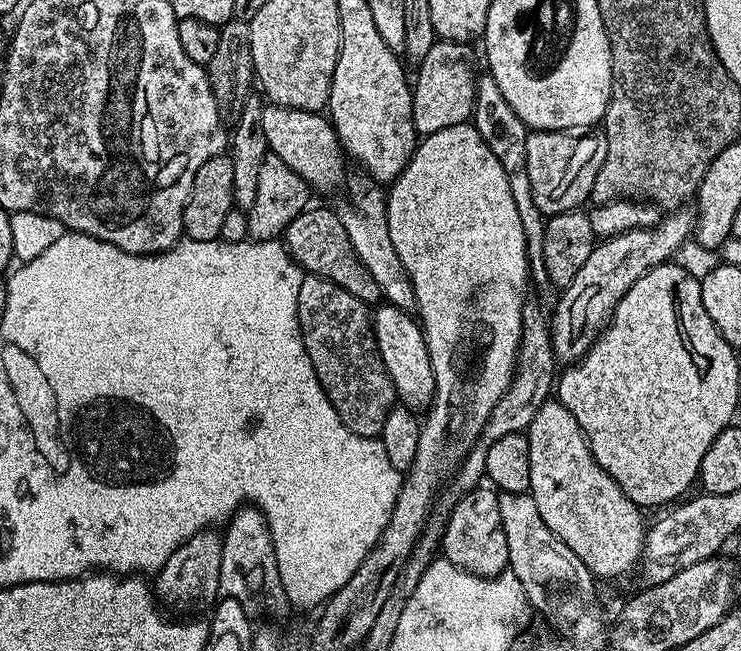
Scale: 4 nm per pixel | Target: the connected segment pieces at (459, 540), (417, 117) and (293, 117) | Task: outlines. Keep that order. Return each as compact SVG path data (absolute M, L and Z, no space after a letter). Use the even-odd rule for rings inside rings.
M477 486L457 500L460 501L453 506L444 524L443 559L475 576L496 576L505 571L508 568L508 547L506 530L502 530L502 510L498 510L500 497L497 489Z
M437 39L434 46L430 46L430 51L426 53L426 58L415 69L416 84L411 85L412 89L412 121L417 133L421 137L434 134L438 130L446 130L446 126L458 126L467 124L472 118L472 107L476 101L476 82L478 71L472 65L472 52L467 43L458 40Z
M268 102L262 110L260 129L262 134L266 134L269 153L282 158L282 162L286 162L286 166L290 166L294 174L298 174L308 183L309 189L316 191L317 188L320 192L328 192L335 184L345 183L346 154L327 115L283 108L280 104Z

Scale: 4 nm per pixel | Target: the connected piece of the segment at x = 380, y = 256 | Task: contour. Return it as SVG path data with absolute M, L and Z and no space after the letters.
M359 175L347 181L348 201L338 208L342 226L346 226L346 234L350 234L350 246L354 246L354 254L358 254L362 266L366 266L374 282L378 282L380 295L387 303L405 310L415 309L414 286L402 266L402 258L398 258L398 250L394 250L394 242L390 242L385 189L371 176Z

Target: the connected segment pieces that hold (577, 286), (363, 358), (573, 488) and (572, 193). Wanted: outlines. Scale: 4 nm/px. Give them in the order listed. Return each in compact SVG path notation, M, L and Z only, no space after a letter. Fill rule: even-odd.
M672 210L661 219L660 223L652 228L635 228L626 234L618 234L617 236L601 239L596 247L592 249L590 258L586 258L586 263L582 265L582 270L578 270L578 274L574 277L574 282L570 282L570 286L566 286L559 293L560 301L556 304L556 310L550 314L550 339L552 352L556 356L557 361L569 365L581 360L592 349L600 333L612 321L614 310L618 306L620 299L626 294L626 290L630 290L630 286L634 286L634 282L638 282L638 278L642 278L642 274L646 274L654 266L669 263L675 257L672 255L687 240L690 240L693 232L693 213L688 210Z
M308 274L298 290L298 318L314 374L326 398L338 410L338 418L354 434L379 437L398 397L376 345L369 305L342 290L342 286Z
M549 398L542 406L538 406L538 414L534 414L526 435L530 446L528 492L534 498L534 506L538 506L538 514L542 514L542 522L546 522L546 526L550 526L550 530L554 530L554 534L562 538L562 542L566 542L566 546L570 546L578 558L582 558L593 577L616 580L619 576L626 575L632 567L635 569L644 553L645 513L639 504L630 502L630 498L622 494L618 482L614 482L614 478L610 478L610 474L598 466L582 426L578 426L578 418L566 410L559 398Z
M569 128L567 132L529 131L526 138L526 174L530 174L530 194L534 194L534 206L538 206L545 217L579 209L583 205L580 203L592 195L594 178L598 178L598 170L602 170L607 149L608 143L600 130Z

